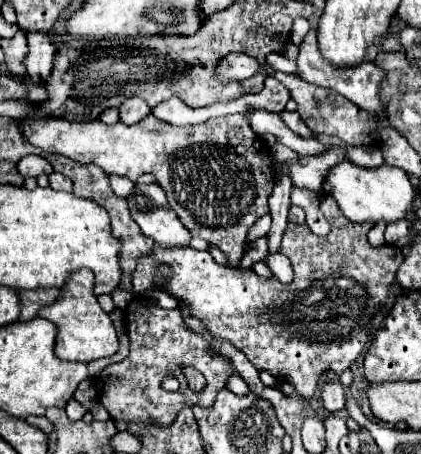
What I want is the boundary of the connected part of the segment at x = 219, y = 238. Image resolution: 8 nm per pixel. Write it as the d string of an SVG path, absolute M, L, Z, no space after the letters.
M237 113L225 117L213 117L201 125L187 125L187 127L175 127L163 123L153 115L145 117L141 123L135 125L123 125L123 123L105 125L99 119L87 123L73 123L67 119L45 117L45 119L27 119L23 123L23 133L33 145L45 149L47 153L59 153L79 163L93 163L101 167L105 173L125 175L135 184L139 175L153 175L157 183L163 187L163 191L167 193L167 201L171 209L177 213L181 223L191 231L191 235L201 237L211 245L219 247L227 255L231 267L237 267L239 259L243 257L245 251L243 245L249 227L259 217L269 213L267 199L275 185L269 167L271 163L269 149L263 143L263 139L251 131L243 115Z

